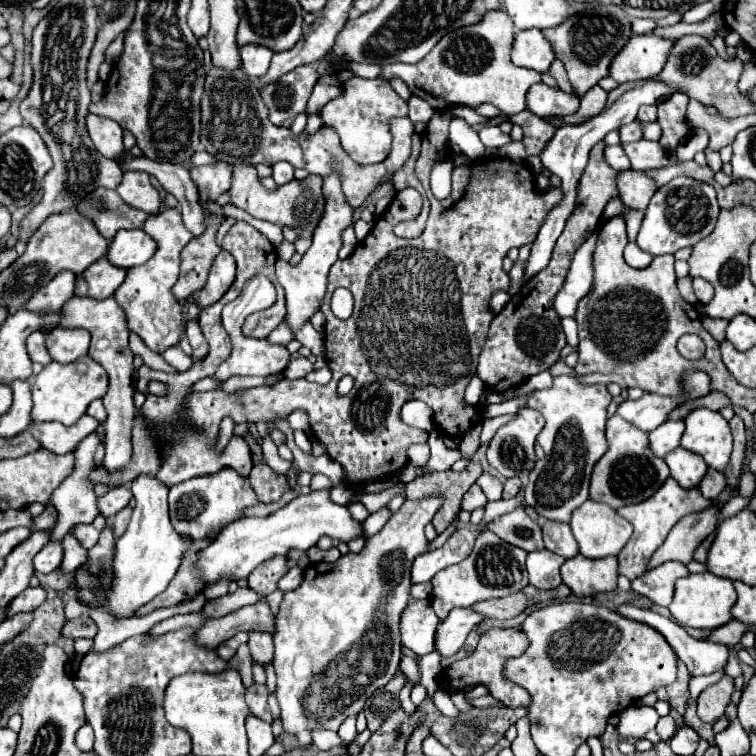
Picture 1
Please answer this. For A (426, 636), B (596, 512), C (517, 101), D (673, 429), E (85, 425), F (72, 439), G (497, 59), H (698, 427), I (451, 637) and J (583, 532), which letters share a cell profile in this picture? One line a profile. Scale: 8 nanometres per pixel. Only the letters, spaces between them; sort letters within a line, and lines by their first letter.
A
B J
C G
D
E F
H
I

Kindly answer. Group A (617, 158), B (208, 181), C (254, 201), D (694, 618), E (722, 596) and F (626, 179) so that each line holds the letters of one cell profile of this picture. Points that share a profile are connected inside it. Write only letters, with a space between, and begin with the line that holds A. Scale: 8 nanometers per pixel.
A
B
C
D E
F

